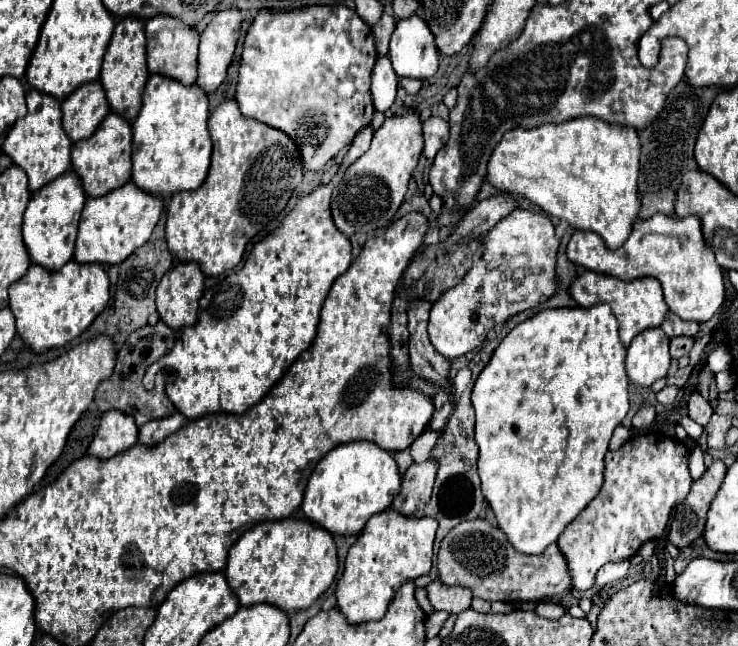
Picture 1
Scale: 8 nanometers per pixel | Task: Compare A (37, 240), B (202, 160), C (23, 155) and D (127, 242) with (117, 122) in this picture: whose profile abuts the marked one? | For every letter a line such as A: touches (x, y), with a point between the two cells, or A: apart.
A: touches (79, 182)
B: touches (131, 151)
C: touches (69, 156)
D: touches (109, 192)

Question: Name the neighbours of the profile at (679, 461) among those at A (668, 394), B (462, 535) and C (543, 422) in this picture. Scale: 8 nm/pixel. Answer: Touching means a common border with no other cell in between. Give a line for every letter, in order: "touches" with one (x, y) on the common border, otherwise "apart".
A: apart
B: touches (566, 563)
C: touches (590, 500)

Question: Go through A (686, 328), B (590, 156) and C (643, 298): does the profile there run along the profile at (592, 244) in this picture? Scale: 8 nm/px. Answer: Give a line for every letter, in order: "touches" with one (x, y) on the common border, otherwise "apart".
A: touches (682, 318)
B: touches (604, 240)
C: touches (633, 279)

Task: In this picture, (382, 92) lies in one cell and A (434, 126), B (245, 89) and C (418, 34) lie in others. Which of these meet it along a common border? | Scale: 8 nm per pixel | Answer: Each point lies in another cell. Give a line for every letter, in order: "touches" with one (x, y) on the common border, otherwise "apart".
A: apart
B: touches (370, 84)
C: touches (392, 66)

